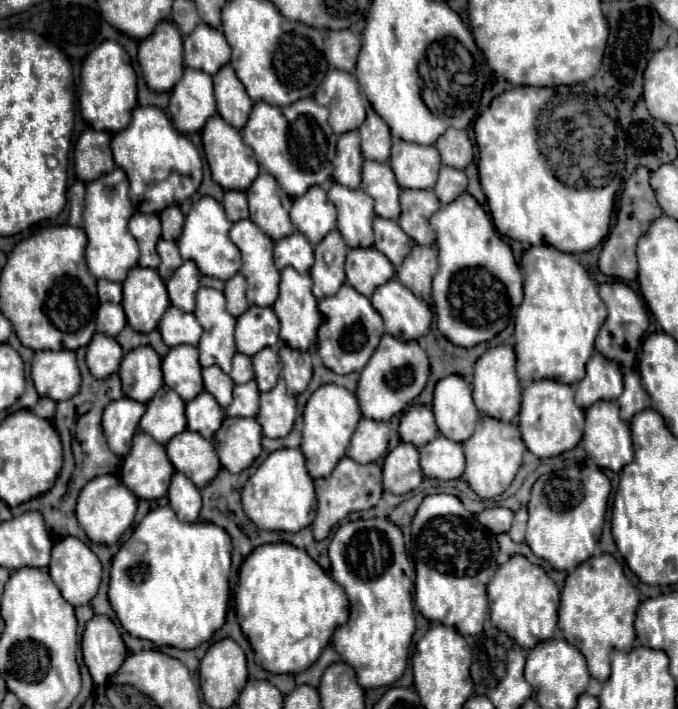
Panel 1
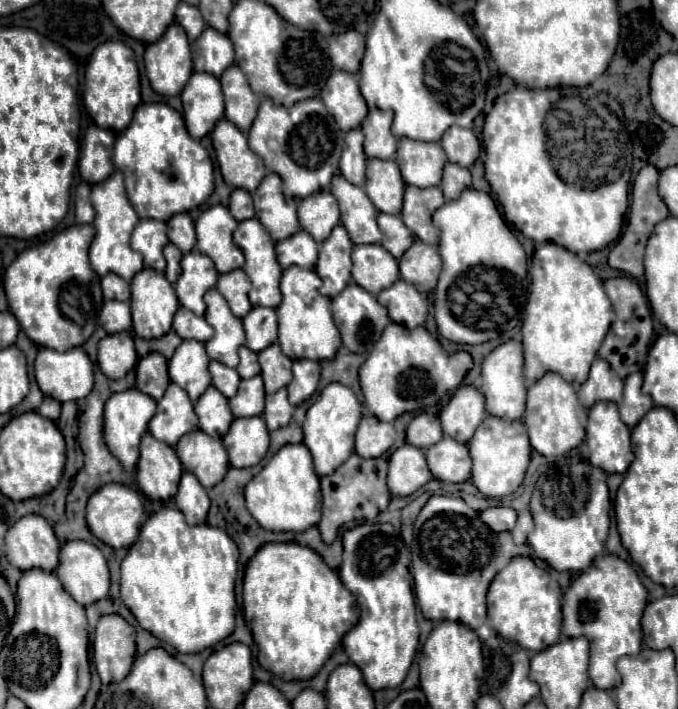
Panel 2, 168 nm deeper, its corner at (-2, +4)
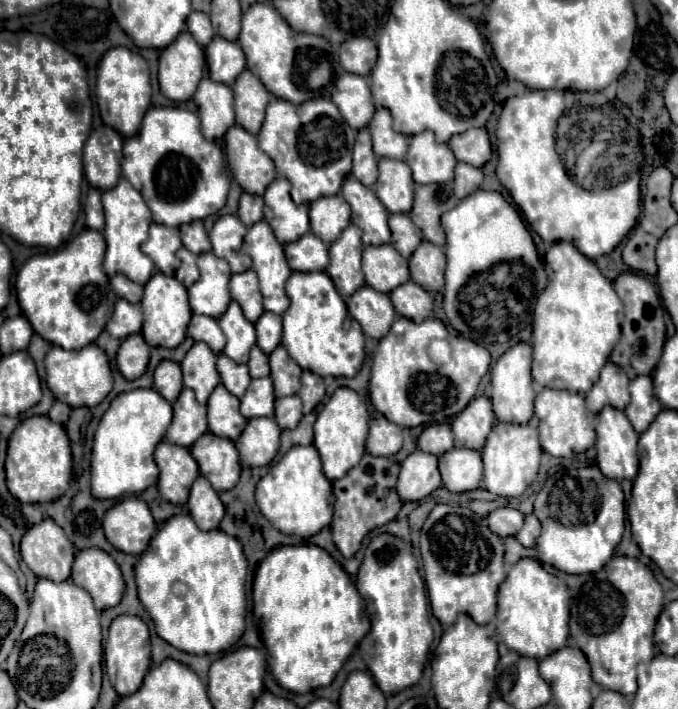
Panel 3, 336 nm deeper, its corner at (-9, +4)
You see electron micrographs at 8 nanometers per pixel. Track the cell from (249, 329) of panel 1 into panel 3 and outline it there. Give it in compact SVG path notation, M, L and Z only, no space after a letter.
M264 311L260 315L260 321L254 323L256 327L256 345L268 355L272 349L276 349L282 341L282 317L270 311Z

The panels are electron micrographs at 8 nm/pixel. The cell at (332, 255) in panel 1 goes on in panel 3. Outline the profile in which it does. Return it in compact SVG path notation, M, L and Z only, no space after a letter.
M348 225L344 233L330 245L330 265L326 273L332 277L342 297L352 295L364 285L364 273L360 269L362 255L362 233L356 225Z

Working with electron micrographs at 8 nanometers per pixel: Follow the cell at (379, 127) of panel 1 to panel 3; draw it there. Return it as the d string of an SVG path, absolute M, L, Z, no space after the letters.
M376 109L368 129L372 133L376 157L404 159L408 151L408 139L392 129L392 115L388 113L388 109Z

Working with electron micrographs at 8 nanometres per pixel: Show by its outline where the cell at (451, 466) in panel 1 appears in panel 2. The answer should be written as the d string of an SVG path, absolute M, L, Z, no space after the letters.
M443 437L437 445L431 445L425 455L431 475L443 483L463 483L471 477L469 449L451 437Z

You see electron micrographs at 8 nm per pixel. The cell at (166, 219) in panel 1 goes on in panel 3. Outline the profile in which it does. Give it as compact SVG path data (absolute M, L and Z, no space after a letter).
M192 221L188 225L180 225L180 237L182 237L184 247L188 251L192 251L194 255L210 251L210 241L208 241L202 221Z

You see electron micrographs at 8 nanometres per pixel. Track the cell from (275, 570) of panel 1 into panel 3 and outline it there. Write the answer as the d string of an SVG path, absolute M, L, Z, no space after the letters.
M312 544L272 549L256 569L252 601L270 672L280 687L294 693L330 685L370 629L350 575L322 547Z

